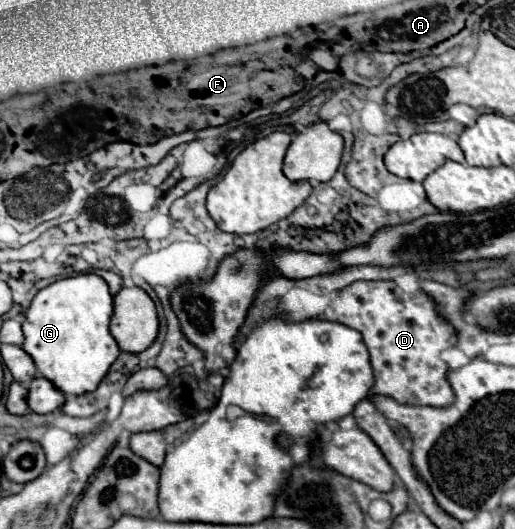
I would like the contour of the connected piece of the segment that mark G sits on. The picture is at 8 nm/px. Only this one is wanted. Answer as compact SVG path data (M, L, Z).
M78 274L56 280L34 296L22 324L22 348L32 356L38 372L64 394L92 392L120 354L108 330L112 312L112 294L102 276Z

